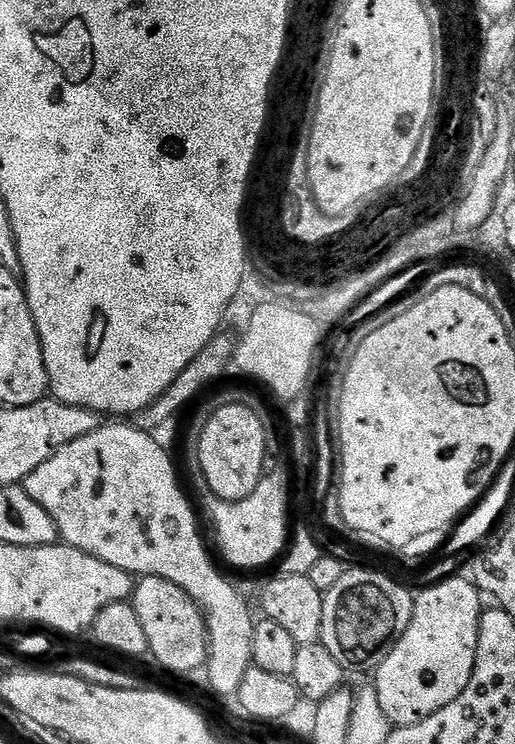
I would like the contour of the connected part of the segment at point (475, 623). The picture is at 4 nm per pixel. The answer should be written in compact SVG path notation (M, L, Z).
M456 576L453 580L444 580L441 584L432 584L421 596L415 597L412 605L410 626L398 638L398 642L386 654L386 658L374 670L374 687L378 694L378 706L382 706L389 725L397 728L414 726L414 722L422 722L422 718L430 718L430 714L438 714L442 706L450 706L462 690L466 690L466 682L470 682L470 674L474 674L474 658L478 650L478 634L480 633L480 605L482 593L471 579Z

